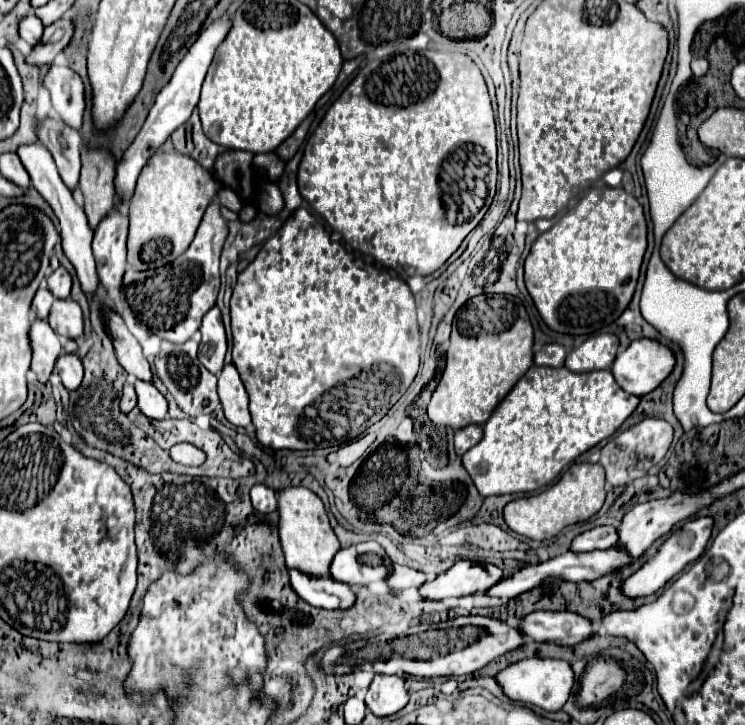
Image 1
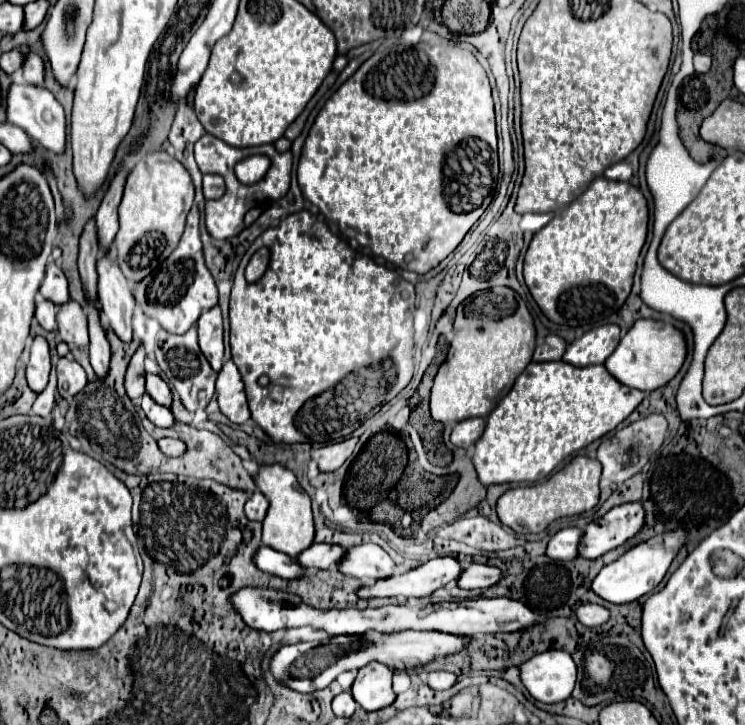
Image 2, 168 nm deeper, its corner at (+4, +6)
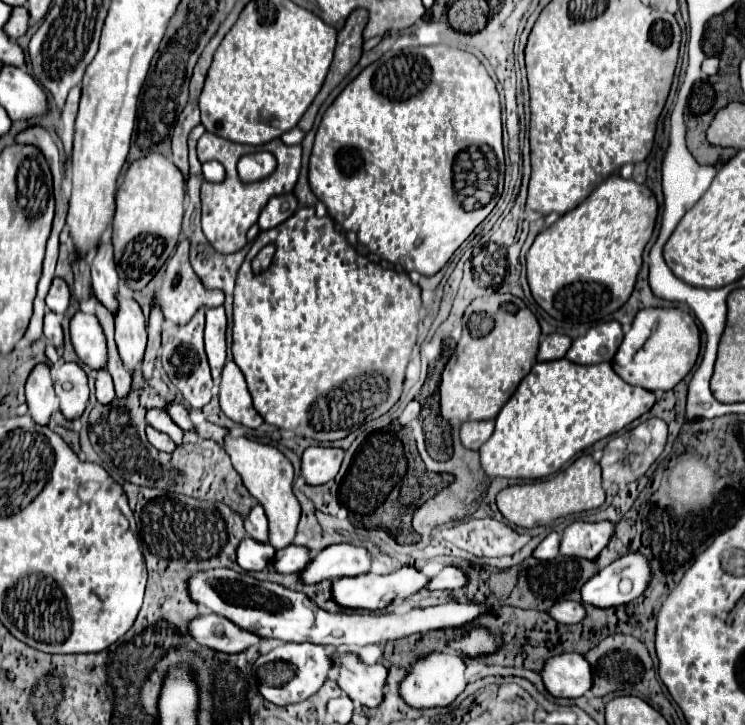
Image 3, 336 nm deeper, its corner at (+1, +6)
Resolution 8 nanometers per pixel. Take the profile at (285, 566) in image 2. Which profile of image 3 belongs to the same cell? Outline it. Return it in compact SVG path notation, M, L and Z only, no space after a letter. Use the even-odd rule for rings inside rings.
M244 538L236 550L236 562L244 570L264 570L274 558L274 552L276 550L270 544L260 544L252 538Z

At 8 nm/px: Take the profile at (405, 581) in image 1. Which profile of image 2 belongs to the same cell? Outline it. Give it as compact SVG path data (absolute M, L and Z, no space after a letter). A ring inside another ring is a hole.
M361 544L349 550L349 554L339 562L339 570L365 582L377 582L395 574L395 562L377 544Z

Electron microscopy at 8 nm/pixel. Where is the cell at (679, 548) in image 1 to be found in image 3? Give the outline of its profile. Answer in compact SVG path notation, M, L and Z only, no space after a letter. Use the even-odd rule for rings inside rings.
M626 554L592 576L580 590L582 602L596 608L622 606L638 598L650 582L650 564L642 554Z

